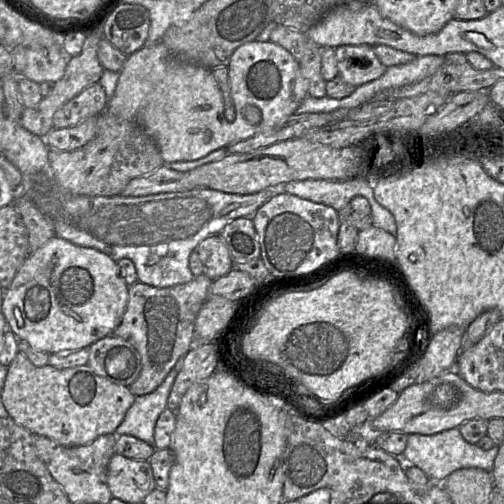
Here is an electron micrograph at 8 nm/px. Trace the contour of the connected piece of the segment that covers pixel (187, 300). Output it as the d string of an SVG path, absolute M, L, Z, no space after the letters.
M201 274L187 283L166 288L153 287L139 281L129 286L126 310L112 335L130 342L140 354L140 373L129 386L134 396L153 392L164 381L179 358L194 346L195 319L203 303L210 296L212 282Z

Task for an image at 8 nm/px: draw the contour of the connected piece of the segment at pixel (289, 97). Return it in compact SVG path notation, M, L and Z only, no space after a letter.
M254 40L239 46L229 60L228 78L234 107L234 119L230 121L225 116L224 99L212 70L174 54L161 41L143 46L127 57L106 110L142 127L157 144L164 165L167 165L197 160L217 149L268 132L294 114L308 96L309 82L294 57L278 44Z

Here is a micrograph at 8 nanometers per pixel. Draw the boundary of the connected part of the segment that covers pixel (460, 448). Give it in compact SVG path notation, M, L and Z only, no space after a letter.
M452 428L431 435L408 434L407 445L401 459L404 463L423 470L431 481L443 483L452 472L461 468L480 468L491 472L498 450L497 445L489 450L482 450L476 444L468 443L459 428Z

